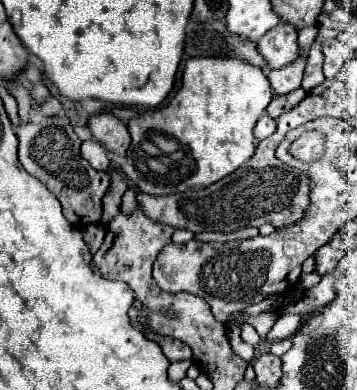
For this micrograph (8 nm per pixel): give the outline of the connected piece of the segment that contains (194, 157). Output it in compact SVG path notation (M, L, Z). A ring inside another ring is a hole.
M192 57L186 61L182 71L182 87L176 97L158 109L144 111L142 115L130 119L126 127L130 129L130 159L124 163L124 175L138 185L138 191L150 195L170 195L186 191L192 187L208 187L222 177L234 173L242 163L254 155L254 135L252 129L268 107L272 99L270 83L262 69L250 65L236 57Z

